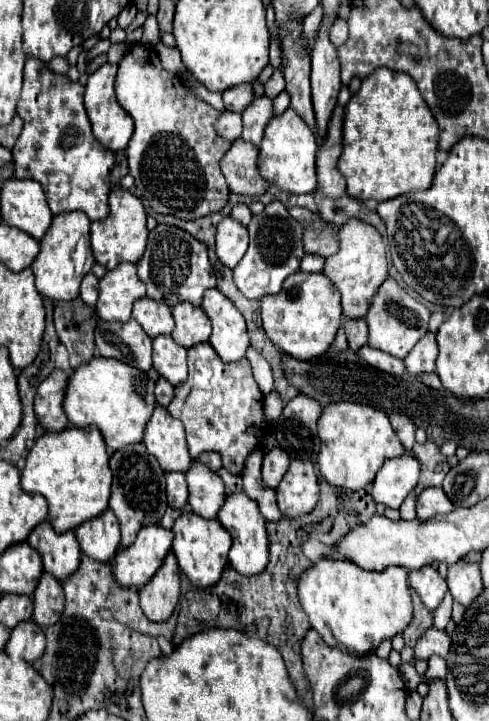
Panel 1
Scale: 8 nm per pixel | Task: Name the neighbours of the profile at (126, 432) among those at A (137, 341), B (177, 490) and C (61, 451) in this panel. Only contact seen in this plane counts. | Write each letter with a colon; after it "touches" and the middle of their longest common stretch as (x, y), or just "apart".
A: touches (123, 363)
B: apart
C: touches (99, 431)

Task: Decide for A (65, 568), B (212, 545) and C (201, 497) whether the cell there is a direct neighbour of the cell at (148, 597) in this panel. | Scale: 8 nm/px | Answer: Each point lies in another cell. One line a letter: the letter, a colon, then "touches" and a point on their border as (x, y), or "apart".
A: apart
B: touches (177, 562)
C: apart

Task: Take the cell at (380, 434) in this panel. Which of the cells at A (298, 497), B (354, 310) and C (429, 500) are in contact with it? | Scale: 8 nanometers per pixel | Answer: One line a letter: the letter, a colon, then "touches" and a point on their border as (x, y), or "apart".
A: touches (317, 471)
B: apart
C: apart

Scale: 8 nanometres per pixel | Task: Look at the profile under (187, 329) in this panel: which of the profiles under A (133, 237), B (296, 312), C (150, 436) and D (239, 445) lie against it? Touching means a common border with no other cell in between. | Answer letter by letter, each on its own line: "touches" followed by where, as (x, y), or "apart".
A: apart
B: apart
C: apart
D: touches (197, 344)

